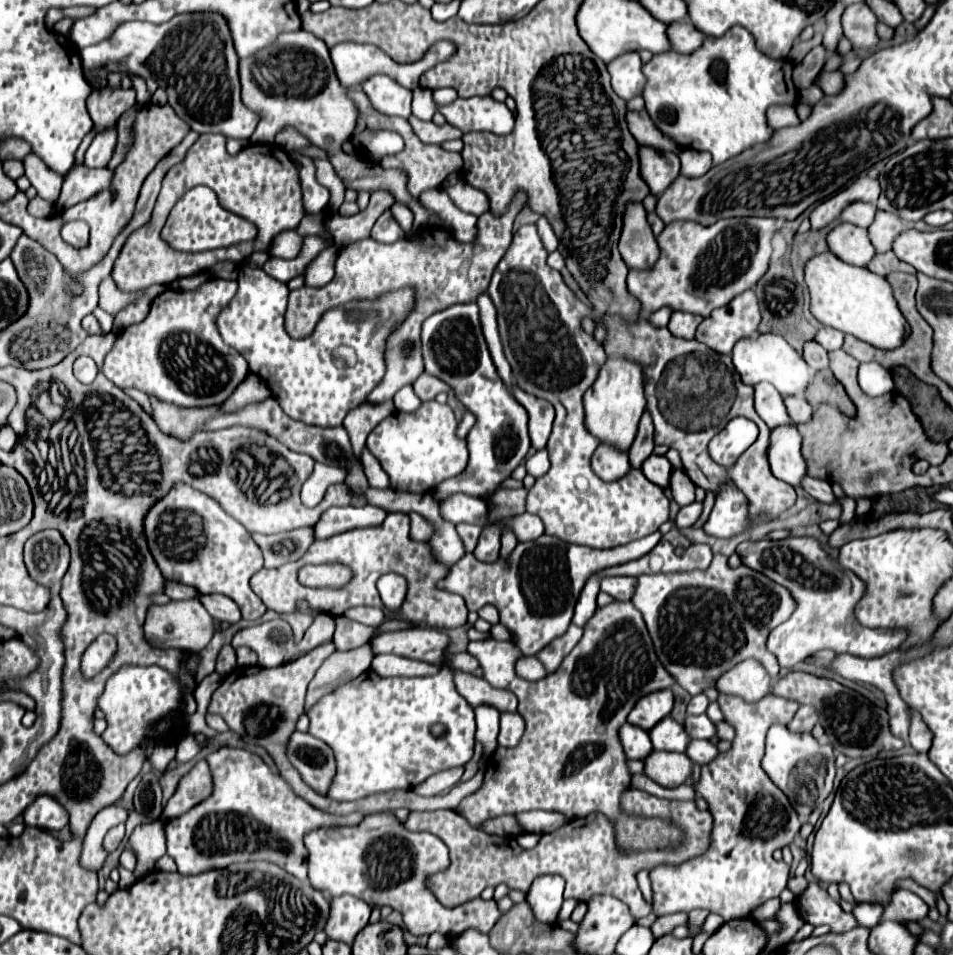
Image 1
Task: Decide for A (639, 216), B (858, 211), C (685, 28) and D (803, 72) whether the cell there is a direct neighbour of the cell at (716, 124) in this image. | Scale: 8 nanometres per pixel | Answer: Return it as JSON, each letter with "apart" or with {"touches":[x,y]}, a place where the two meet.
{"A":"apart","B":"apart","C":{"touches":[690,52]},"D":{"touches":[792,78]}}

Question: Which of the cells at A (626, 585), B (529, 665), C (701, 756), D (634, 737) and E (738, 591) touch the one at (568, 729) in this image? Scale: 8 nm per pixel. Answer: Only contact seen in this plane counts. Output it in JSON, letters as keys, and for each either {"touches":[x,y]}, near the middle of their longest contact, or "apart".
{"A":{"touches":[623,600]},"B":{"touches":[525,678]},"C":"apart","D":{"touches":[621,742]},"E":{"touches":[653,642]}}

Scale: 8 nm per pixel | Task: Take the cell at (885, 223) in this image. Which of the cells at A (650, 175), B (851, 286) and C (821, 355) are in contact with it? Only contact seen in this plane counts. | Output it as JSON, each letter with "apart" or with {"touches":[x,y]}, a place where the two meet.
{"A":"apart","B":"apart","C":"apart"}

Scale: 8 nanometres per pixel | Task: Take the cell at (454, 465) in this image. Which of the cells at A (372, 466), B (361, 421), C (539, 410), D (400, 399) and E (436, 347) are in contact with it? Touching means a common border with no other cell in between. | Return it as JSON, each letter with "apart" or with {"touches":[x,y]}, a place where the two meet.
{"A":{"touches":[379,464]},"B":{"touches":[376,426]},"C":"apart","D":{"touches":[409,412]},"E":{"touches":[460,472]}}

